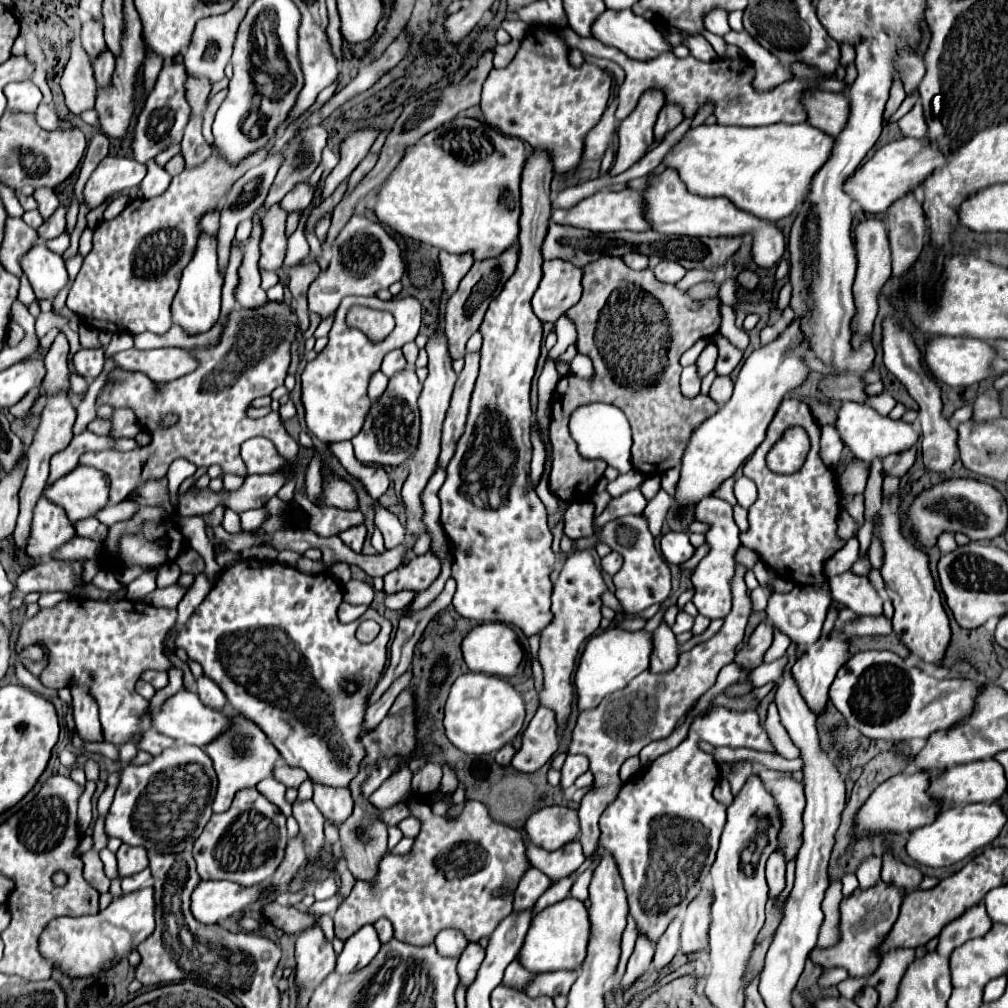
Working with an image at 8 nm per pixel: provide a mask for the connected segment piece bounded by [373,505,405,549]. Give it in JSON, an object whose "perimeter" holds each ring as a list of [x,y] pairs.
{"perimeter":[[[373,505],[373,511],[375,511],[375,523],[381,529],[383,539],[385,539],[385,549],[393,549],[401,545],[405,541],[405,533],[399,519],[387,509],[383,509],[381,505]]]}

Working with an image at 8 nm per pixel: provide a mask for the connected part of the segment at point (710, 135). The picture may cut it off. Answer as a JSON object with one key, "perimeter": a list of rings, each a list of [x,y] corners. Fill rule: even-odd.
{"perimeter":[[[809,123],[797,125],[767,125],[767,127],[725,127],[725,125],[699,125],[697,129],[689,129],[681,143],[677,143],[663,163],[667,167],[675,167],[681,181],[687,185],[691,193],[705,195],[705,197],[727,197],[731,199],[741,211],[747,211],[759,219],[779,221],[789,217],[797,205],[807,199],[811,191],[811,177],[827,163],[831,157],[831,149],[835,147],[835,137],[815,129]]]}

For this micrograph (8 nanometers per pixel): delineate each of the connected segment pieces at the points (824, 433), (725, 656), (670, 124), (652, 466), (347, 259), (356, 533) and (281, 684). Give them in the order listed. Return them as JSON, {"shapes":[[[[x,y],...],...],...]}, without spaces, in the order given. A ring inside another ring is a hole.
{"shapes":[[[[823,427],[821,429],[821,459],[827,467],[837,467],[839,457],[843,453],[843,443],[833,427]]],[[[737,565],[735,579],[731,583],[733,593],[733,609],[725,617],[723,627],[707,641],[697,643],[691,651],[679,655],[679,663],[671,673],[653,675],[651,671],[643,671],[635,677],[625,689],[611,693],[611,697],[603,699],[595,709],[587,709],[579,713],[577,725],[573,729],[573,741],[569,745],[569,753],[583,753],[589,757],[593,773],[593,785],[585,793],[581,807],[579,807],[579,821],[581,821],[581,835],[579,841],[583,845],[585,857],[593,855],[599,839],[599,817],[603,809],[611,805],[613,797],[623,787],[619,779],[619,767],[625,759],[639,755],[639,751],[657,739],[665,739],[675,729],[677,721],[695,705],[695,701],[713,687],[719,669],[733,661],[737,645],[743,641],[745,625],[749,615],[753,613],[751,597],[745,593],[745,567]]],[[[667,105],[667,107],[663,107],[661,113],[659,113],[659,117],[657,117],[655,129],[653,129],[655,139],[657,139],[657,141],[663,141],[665,135],[667,135],[671,129],[675,129],[681,121],[683,121],[683,111],[681,111],[681,107],[677,107],[677,105]]],[[[601,257],[599,261],[587,265],[583,269],[583,297],[577,305],[573,305],[565,317],[577,327],[577,351],[587,355],[593,361],[593,377],[583,379],[577,375],[565,375],[559,379],[557,389],[551,399],[551,443],[553,443],[553,465],[549,475],[549,489],[561,501],[571,503],[577,499],[589,499],[595,491],[595,485],[605,473],[603,461],[587,461],[577,453],[577,445],[569,435],[567,419],[575,405],[583,405],[589,401],[601,401],[609,405],[617,405],[625,409],[625,415],[632,430],[631,463],[634,469],[643,475],[661,475],[671,467],[681,465],[683,449],[687,449],[687,441],[697,425],[701,425],[707,417],[715,415],[717,405],[711,397],[699,395],[695,399],[685,399],[679,391],[679,375],[681,365],[679,357],[691,347],[697,339],[707,339],[721,327],[721,301],[717,297],[695,299],[687,291],[677,289],[675,285],[667,285],[655,279],[653,271],[633,271],[619,257]],[[605,343],[605,355],[601,357],[599,345]]],[[[351,217],[339,237],[333,241],[333,257],[325,273],[321,273],[309,287],[309,311],[321,319],[331,317],[341,299],[347,295],[371,297],[379,289],[387,289],[391,283],[403,277],[403,261],[399,245],[387,235],[381,223],[367,217]]],[[[355,525],[355,527],[349,527],[347,531],[343,531],[343,543],[349,545],[353,551],[361,551],[363,547],[363,541],[365,541],[365,535],[367,535],[367,529],[365,525]]],[[[239,559],[235,565],[221,571],[209,595],[189,621],[179,627],[175,637],[175,649],[185,649],[189,659],[203,665],[205,675],[223,689],[229,707],[255,721],[263,733],[267,733],[275,749],[279,749],[287,765],[305,769],[313,783],[333,787],[349,787],[349,781],[357,775],[359,761],[365,755],[357,737],[367,697],[383,673],[387,641],[391,635],[391,623],[371,607],[357,621],[347,625],[341,623],[337,619],[341,601],[343,589],[331,575],[315,577],[277,561]],[[365,619],[373,619],[381,625],[379,635],[371,643],[359,643],[355,637],[359,623]],[[345,679],[361,679],[359,693],[347,697],[341,691],[341,681]]]]}

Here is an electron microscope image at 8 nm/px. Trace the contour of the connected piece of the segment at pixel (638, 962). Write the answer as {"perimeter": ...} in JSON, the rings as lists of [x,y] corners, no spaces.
{"perimeter":[[[639,937],[637,943],[635,943],[635,949],[633,949],[633,955],[629,957],[629,963],[627,963],[627,971],[625,971],[625,977],[623,977],[623,989],[629,989],[633,985],[633,981],[647,971],[651,959],[653,959],[653,953],[655,953],[655,945],[651,945],[651,941],[647,941],[647,937]]]}

